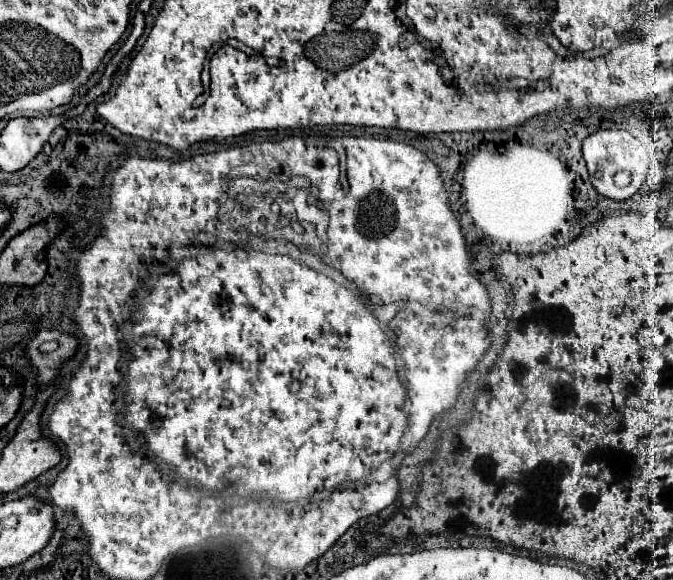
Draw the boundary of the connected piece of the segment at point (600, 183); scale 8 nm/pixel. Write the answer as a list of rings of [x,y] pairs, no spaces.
[[[597,130],[591,136],[583,140],[583,158],[589,168],[591,184],[601,196],[607,196],[611,200],[627,200],[631,198],[643,184],[647,168],[649,168],[649,156],[645,146],[631,136],[627,130]]]

